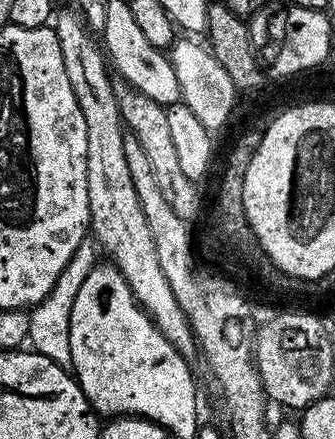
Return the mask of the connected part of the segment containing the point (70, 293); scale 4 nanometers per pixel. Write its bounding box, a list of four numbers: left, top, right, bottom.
[28,235,99,370]

